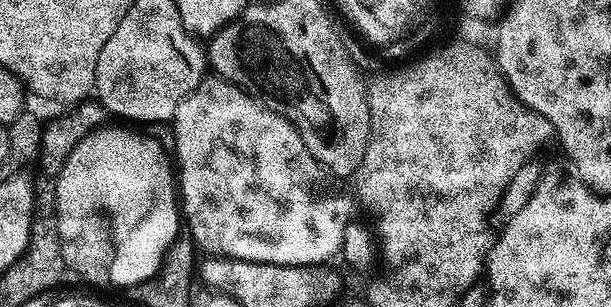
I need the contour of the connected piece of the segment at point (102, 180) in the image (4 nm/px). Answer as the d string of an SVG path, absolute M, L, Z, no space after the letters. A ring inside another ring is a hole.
M122 126L126 128L110 128L107 127L105 130L97 130L90 132L87 136L72 150L71 154L76 158L76 180L66 180L66 186L60 186L55 183L52 188L53 195L58 197L59 201L69 201L68 198L74 193L79 196L80 199L84 200L87 205L95 204L96 206L102 206L105 209L109 209L110 214L114 221L114 236L117 236L118 244L118 257L115 261L114 273L108 276L109 283L115 284L118 288L130 288L133 286L140 286L148 278L152 278L158 273L159 266L162 265L162 259L166 257L166 249L170 247L172 241L177 240L180 235L180 196L176 191L176 172L172 167L171 157L167 152L160 146L160 142L156 142L156 138L152 138L145 131L133 132L133 127Z

